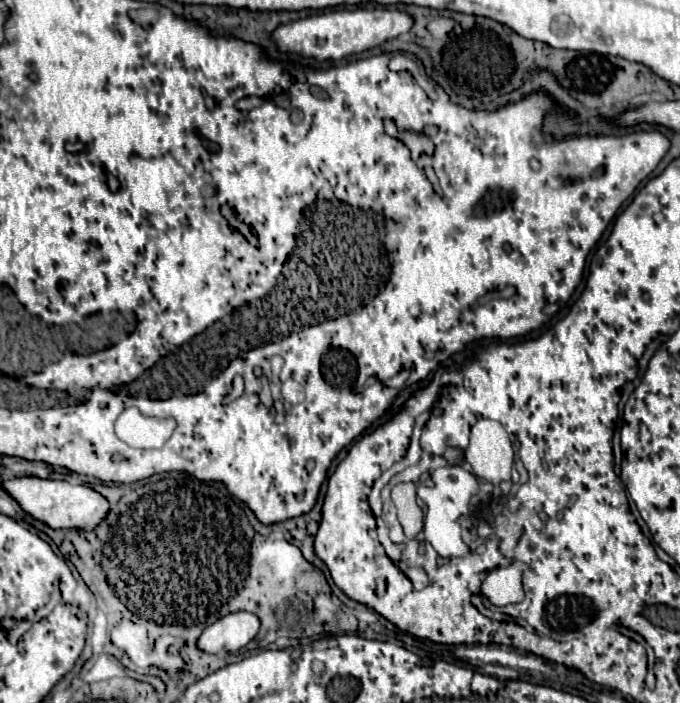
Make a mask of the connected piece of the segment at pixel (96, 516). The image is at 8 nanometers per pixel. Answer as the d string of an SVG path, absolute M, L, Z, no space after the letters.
M22 476L22 478L10 478L2 480L2 490L6 490L20 508L30 514L32 518L44 522L46 526L60 530L60 528L74 528L74 530L94 530L110 512L108 500L92 490L90 486L72 486L66 480L54 480L54 478L36 478L36 476Z

